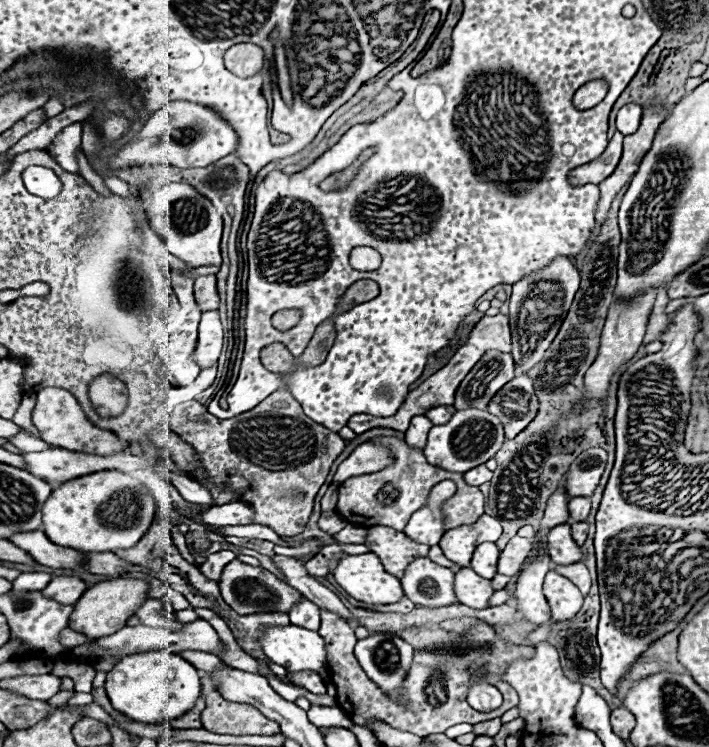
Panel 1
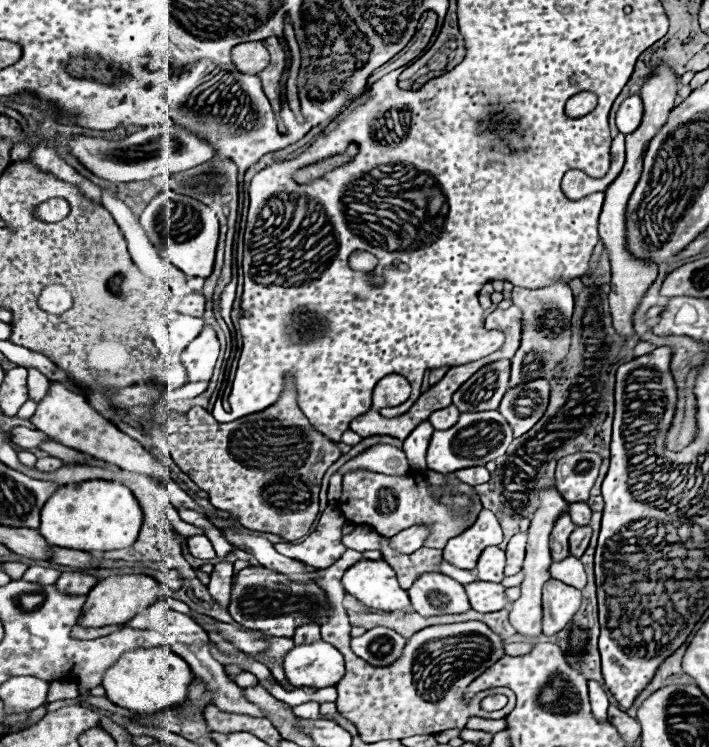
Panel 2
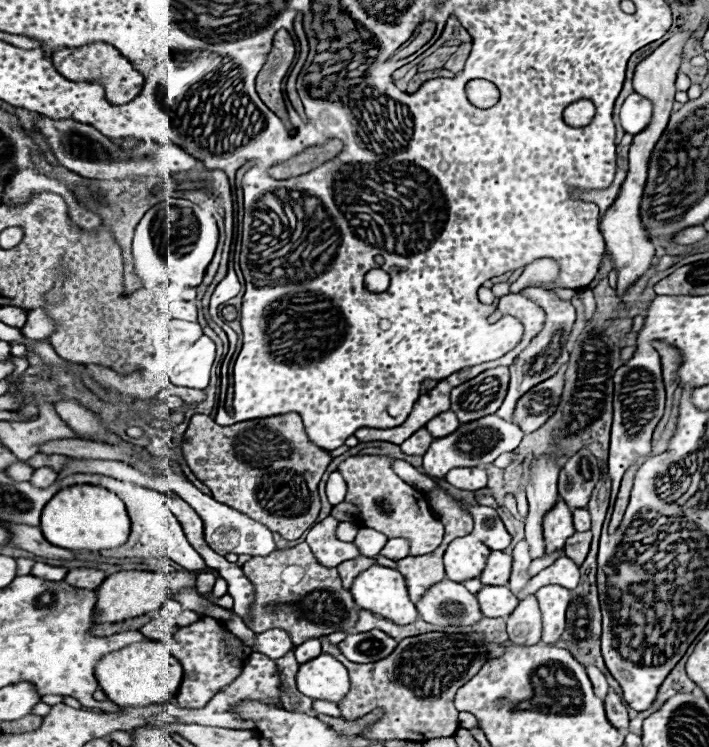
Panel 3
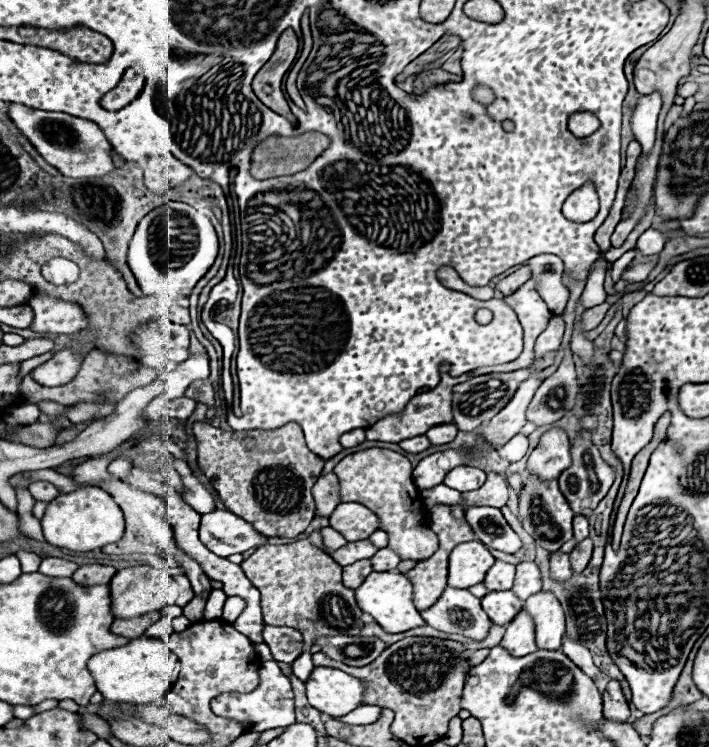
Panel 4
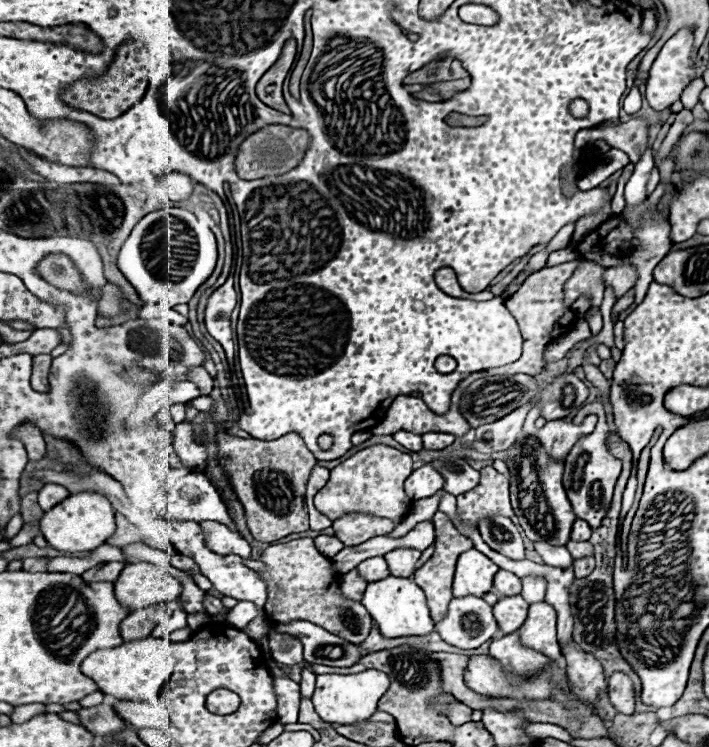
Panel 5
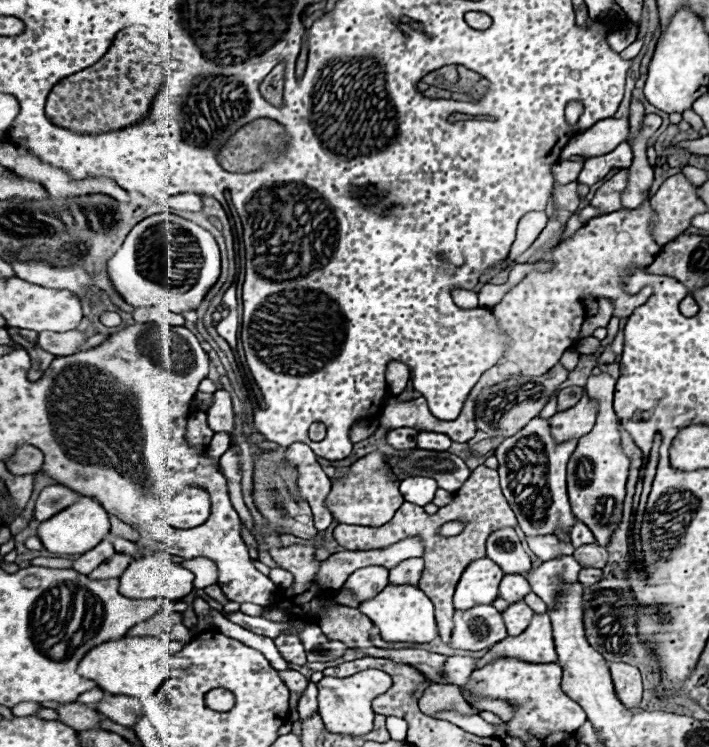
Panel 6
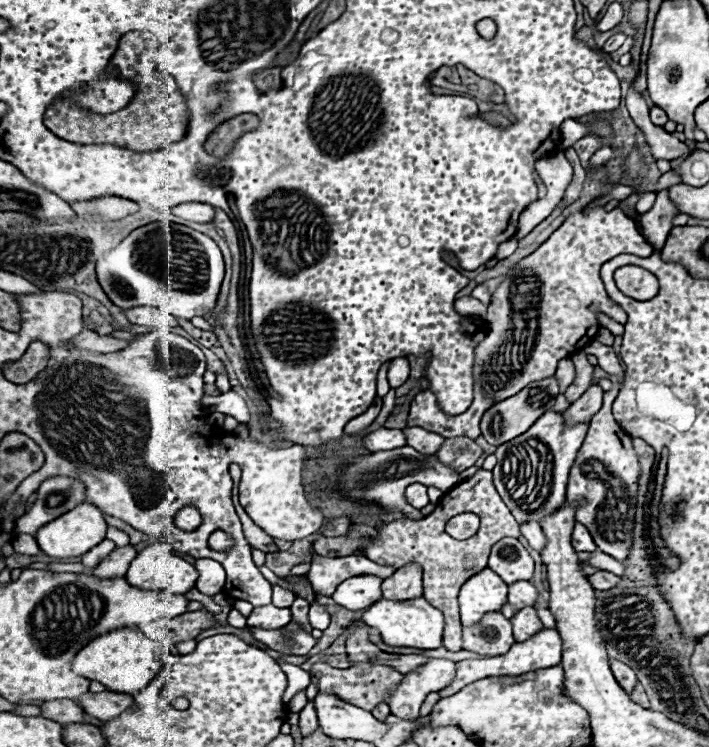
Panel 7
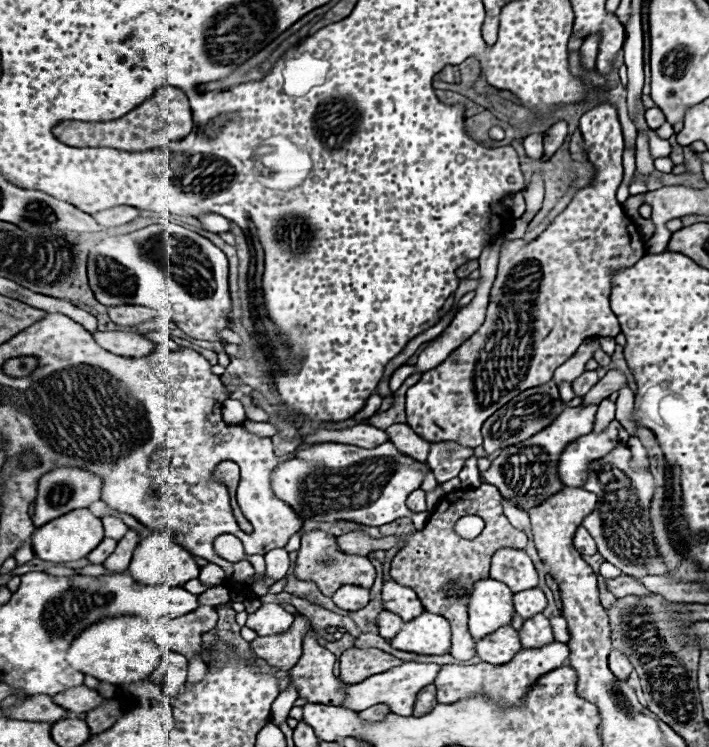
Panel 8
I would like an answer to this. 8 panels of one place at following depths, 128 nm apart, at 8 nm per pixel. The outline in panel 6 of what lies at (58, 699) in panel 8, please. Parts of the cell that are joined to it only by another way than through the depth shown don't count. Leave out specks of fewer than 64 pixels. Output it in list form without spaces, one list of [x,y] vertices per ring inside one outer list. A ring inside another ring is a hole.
[[[106,694],[102,698],[102,702],[96,704],[96,710],[104,718],[110,718],[122,726],[132,728],[138,722],[138,718],[142,716],[142,702],[138,698],[130,698],[130,696]]]

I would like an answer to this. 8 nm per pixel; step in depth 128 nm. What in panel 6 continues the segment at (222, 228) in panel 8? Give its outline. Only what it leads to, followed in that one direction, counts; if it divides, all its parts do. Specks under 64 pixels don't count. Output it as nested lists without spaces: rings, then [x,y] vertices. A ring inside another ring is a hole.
[[[180,192],[168,198],[168,204],[172,210],[186,210],[186,212],[198,212],[202,210],[202,200],[194,192]]]

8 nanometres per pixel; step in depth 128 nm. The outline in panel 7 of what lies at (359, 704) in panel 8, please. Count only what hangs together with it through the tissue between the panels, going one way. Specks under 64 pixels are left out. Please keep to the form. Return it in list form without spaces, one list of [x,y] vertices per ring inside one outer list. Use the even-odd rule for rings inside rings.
[[[444,658],[430,660],[422,664],[418,670],[404,674],[404,680],[392,692],[392,698],[388,702],[392,714],[398,718],[416,720],[424,698],[430,692],[438,692],[442,690],[442,686],[452,684],[454,676],[456,676],[456,662]]]

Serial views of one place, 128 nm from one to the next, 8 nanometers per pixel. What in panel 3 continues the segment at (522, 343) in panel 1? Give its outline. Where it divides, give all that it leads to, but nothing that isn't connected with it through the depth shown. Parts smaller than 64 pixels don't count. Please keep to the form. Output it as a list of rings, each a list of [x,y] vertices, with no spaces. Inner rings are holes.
[[[524,288],[522,294],[526,294],[526,298],[532,298],[532,302],[536,302],[538,306],[544,308],[546,312],[546,322],[544,328],[532,338],[532,342],[526,346],[526,350],[522,350],[522,354],[516,358],[516,362],[510,366],[510,386],[508,386],[508,394],[502,402],[502,406],[498,408],[498,416],[500,418],[510,418],[512,420],[512,410],[516,406],[516,400],[528,392],[532,386],[544,382],[546,378],[550,378],[552,374],[556,374],[560,370],[562,364],[568,362],[568,350],[566,350],[566,340],[568,334],[572,332],[574,320],[576,320],[576,310],[572,306],[572,302],[564,302],[560,300],[554,292],[550,290],[542,290],[542,288]]]

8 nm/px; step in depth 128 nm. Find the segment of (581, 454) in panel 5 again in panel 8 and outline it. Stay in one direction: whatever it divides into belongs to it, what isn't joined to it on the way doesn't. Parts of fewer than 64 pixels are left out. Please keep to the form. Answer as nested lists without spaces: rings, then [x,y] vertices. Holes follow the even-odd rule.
[[[602,400],[598,404],[598,412],[596,412],[596,422],[594,422],[594,430],[592,432],[600,432],[608,428],[608,422],[614,420],[614,412],[616,412],[616,404],[612,400]],[[618,442],[610,454],[590,462],[588,478],[584,490],[598,496],[598,504],[592,514],[582,520],[582,526],[592,534],[598,544],[598,552],[606,562],[618,566],[628,576],[648,576],[648,574],[666,574],[668,568],[656,554],[656,546],[650,534],[650,498],[654,494],[652,474],[646,470],[632,470],[630,466],[632,452],[626,444]]]

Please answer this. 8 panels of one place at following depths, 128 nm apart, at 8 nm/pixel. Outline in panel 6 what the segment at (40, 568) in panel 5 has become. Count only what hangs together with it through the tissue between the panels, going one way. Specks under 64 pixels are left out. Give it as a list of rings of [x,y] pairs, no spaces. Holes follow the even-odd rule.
[[[34,558],[30,560],[32,566],[42,566],[42,568],[70,568],[72,562],[66,558]]]

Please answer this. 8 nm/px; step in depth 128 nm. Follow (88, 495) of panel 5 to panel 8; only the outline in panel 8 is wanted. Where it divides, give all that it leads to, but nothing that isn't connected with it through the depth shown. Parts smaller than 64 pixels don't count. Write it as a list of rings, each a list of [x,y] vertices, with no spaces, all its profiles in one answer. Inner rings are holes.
[[[88,508],[72,510],[72,514],[64,514],[62,518],[48,522],[48,526],[36,528],[30,538],[36,556],[46,562],[54,562],[54,564],[86,558],[86,554],[90,554],[100,544],[100,540],[104,540],[102,520],[98,516],[94,516]]]

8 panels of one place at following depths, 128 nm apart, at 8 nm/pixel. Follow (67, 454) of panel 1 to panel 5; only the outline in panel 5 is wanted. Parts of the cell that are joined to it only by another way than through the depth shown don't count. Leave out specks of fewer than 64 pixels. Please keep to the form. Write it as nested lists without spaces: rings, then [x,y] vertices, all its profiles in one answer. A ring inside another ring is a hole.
[[[44,484],[38,490],[38,504],[46,512],[46,510],[50,510],[52,506],[56,506],[58,502],[62,502],[68,496],[70,496],[70,492],[64,486],[60,486],[60,484]]]

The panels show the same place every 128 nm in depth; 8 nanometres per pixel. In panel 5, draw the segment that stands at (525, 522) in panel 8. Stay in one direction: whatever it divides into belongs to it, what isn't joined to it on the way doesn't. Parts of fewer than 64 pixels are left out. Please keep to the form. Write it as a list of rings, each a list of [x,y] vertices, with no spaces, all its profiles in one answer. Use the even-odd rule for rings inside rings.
[[[536,542],[534,548],[544,558],[544,562],[548,566],[568,568],[574,562],[572,556],[570,556],[570,552],[566,550],[566,546],[552,546],[552,544],[546,544],[546,542]]]

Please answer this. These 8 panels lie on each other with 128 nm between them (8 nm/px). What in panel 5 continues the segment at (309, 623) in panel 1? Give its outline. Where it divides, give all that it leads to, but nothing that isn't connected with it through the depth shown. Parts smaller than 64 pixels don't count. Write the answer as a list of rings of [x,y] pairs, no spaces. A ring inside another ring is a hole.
[[[302,668],[302,680],[300,680],[300,692],[302,692],[302,696],[312,698],[314,682],[316,682],[316,674],[310,672],[308,668]]]

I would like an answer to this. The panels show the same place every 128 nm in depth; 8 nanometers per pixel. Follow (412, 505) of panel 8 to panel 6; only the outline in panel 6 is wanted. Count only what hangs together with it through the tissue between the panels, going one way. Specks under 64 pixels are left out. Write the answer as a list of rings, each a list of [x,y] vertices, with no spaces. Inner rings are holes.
[[[410,476],[410,478],[404,478],[400,484],[400,492],[402,492],[404,500],[418,504],[418,506],[430,504],[436,490],[438,490],[436,480],[424,478],[424,476]]]

